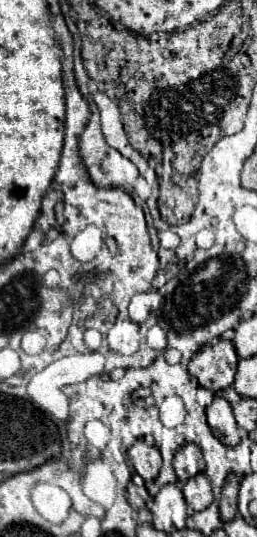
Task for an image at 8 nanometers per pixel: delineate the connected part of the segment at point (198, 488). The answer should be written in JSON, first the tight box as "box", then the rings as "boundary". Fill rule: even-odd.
{"box":[182,473,214,511],"boundary":[[[200,473],[200,475],[192,477],[190,481],[186,481],[186,485],[182,487],[182,493],[184,493],[186,503],[188,503],[194,511],[202,511],[202,509],[206,509],[206,507],[214,501],[210,481],[206,479],[204,473]]]}

